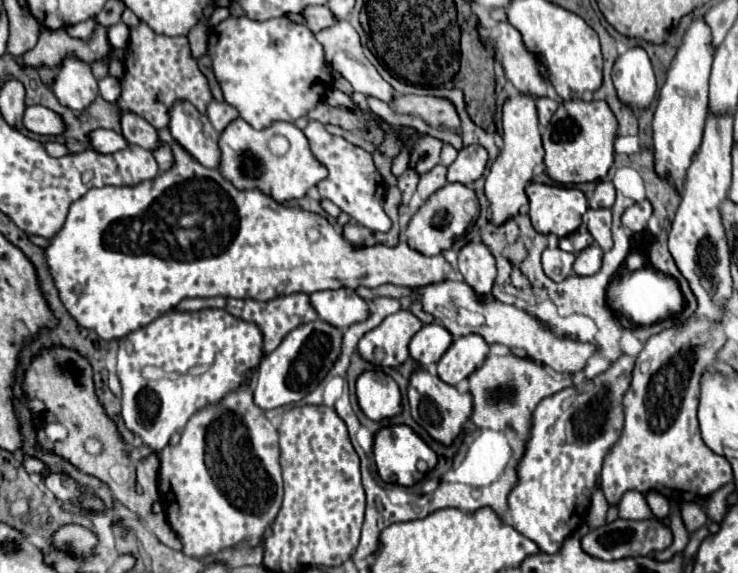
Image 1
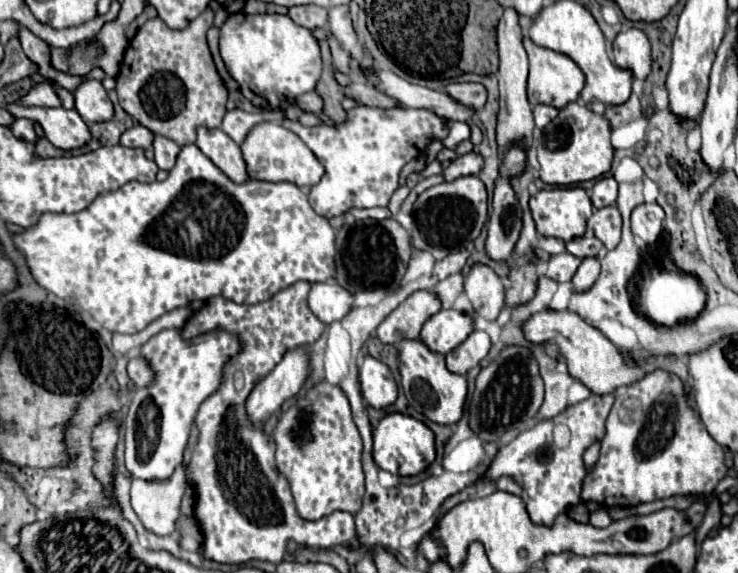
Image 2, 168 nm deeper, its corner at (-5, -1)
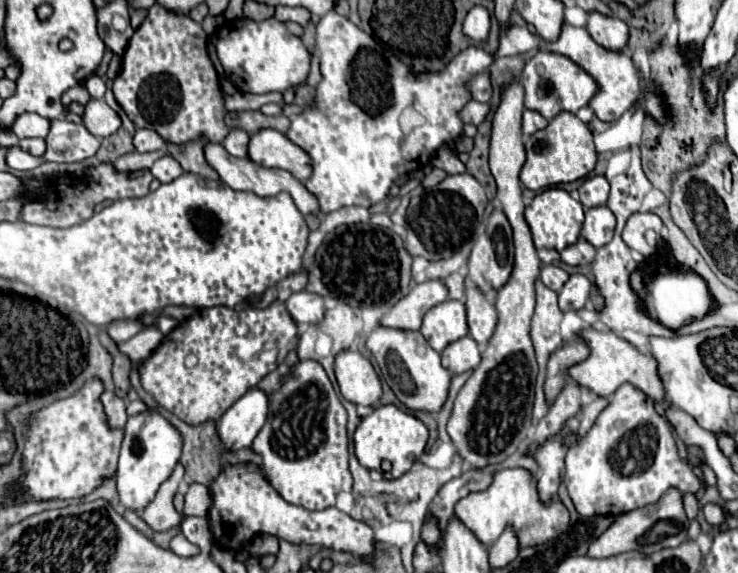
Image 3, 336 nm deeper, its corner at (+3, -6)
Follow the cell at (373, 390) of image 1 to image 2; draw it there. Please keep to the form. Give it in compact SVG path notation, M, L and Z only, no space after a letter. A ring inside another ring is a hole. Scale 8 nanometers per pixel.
M364 356L360 364L358 384L360 384L360 392L364 394L364 400L372 408L386 408L398 396L398 386L388 366L376 360L374 356Z

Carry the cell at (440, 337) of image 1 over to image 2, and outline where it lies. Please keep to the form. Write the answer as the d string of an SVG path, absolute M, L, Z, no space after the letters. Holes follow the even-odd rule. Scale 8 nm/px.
M440 310L430 316L422 326L420 340L434 352L448 354L452 348L462 344L474 330L474 318L468 310Z

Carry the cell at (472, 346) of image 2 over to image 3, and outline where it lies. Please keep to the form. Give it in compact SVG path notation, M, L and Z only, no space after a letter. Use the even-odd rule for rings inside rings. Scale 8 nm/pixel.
M470 335L450 343L444 351L442 351L442 365L452 373L464 373L468 369L474 369L480 363L480 349L476 345L476 341L472 341Z

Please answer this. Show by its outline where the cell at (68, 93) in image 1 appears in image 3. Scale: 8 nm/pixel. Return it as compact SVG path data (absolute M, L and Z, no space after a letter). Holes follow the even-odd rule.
M90 99L84 105L84 115L82 115L84 127L98 139L104 139L112 135L120 127L120 117L116 111L112 111L104 99Z

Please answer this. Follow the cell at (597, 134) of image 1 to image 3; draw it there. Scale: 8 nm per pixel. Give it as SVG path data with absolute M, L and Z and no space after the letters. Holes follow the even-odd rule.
M562 111L548 123L548 127L544 127L528 137L526 157L528 159L520 171L520 181L524 183L524 187L528 187L532 191L582 179L596 165L596 149L594 149L594 141L592 141L592 131L574 113Z

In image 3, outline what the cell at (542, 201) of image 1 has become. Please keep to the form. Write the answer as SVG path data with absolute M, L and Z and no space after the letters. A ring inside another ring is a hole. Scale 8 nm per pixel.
M546 189L538 193L532 199L532 203L526 207L526 221L532 229L536 249L546 247L546 249L562 251L578 241L580 227L584 221L584 211L582 211L582 205L576 199L572 199L570 193L566 193L564 189Z

